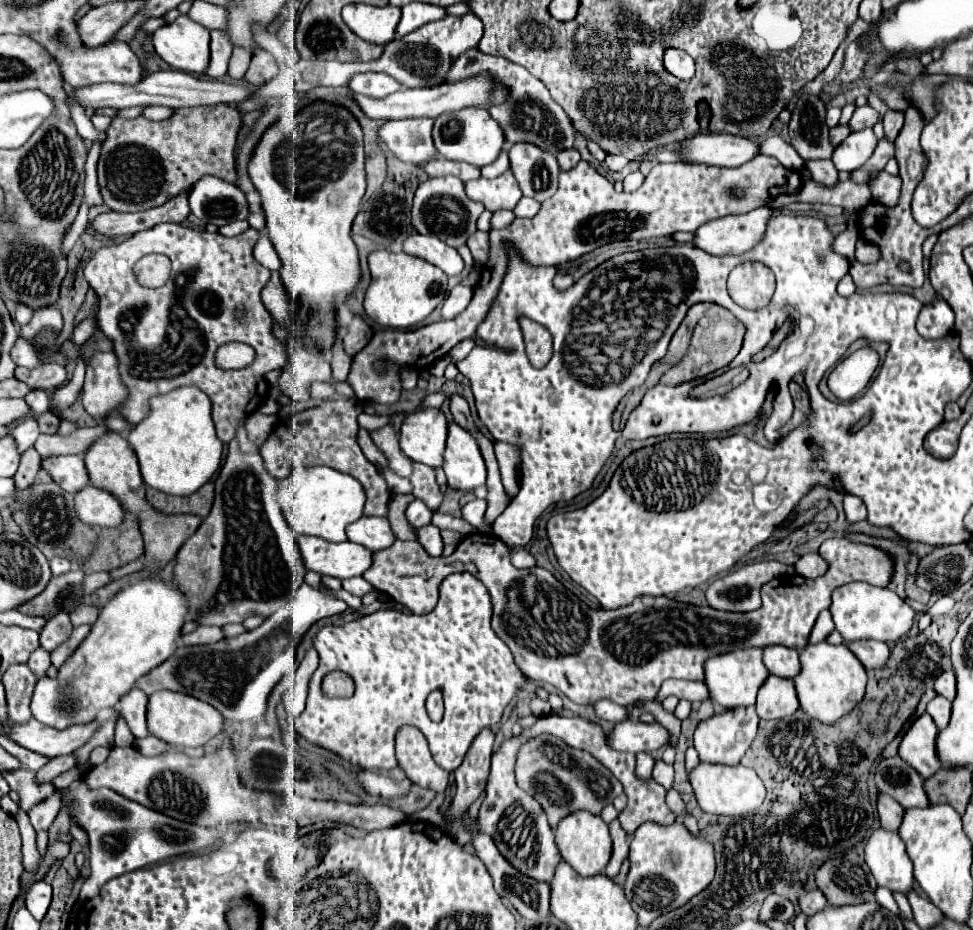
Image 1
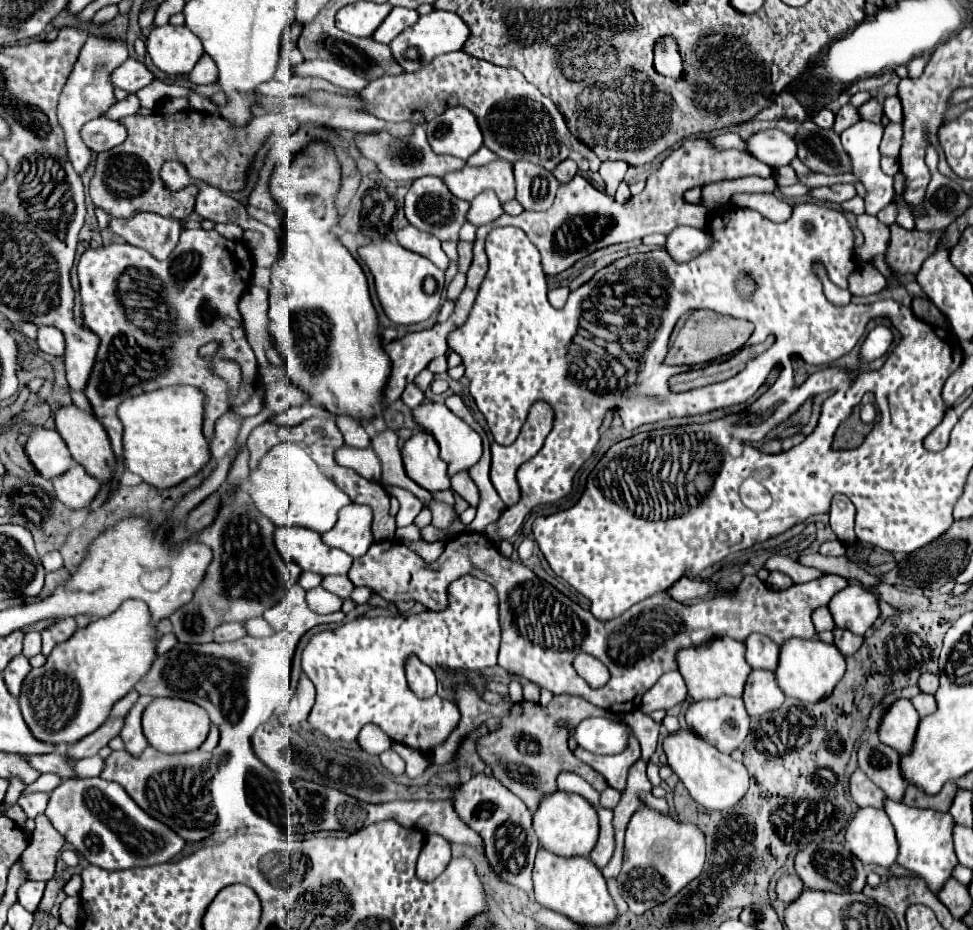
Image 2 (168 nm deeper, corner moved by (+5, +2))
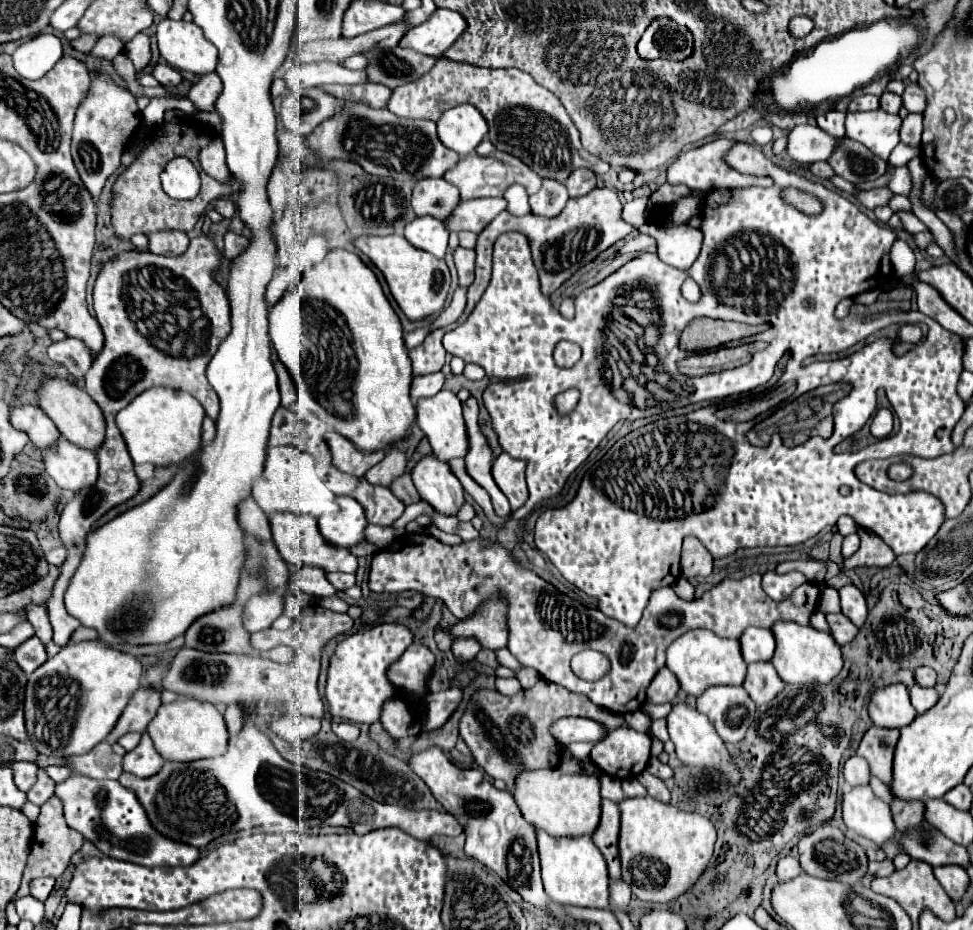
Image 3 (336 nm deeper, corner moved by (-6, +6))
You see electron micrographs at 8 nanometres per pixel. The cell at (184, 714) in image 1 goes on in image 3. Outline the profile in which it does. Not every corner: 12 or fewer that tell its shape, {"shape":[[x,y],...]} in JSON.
{"shape":[[195,698],[161,704],[147,732],[165,760],[225,752],[227,726]]}

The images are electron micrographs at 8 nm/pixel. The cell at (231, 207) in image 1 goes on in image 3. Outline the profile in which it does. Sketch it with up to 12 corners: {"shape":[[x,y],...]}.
{"shape":[[227,198],[215,202],[215,210],[225,218],[233,218],[235,204]]}

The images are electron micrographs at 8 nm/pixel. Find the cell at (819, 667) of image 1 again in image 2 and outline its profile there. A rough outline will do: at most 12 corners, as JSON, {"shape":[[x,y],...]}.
{"shape":[[780,644],[776,682],[786,696],[818,702],[844,676],[834,644]]}

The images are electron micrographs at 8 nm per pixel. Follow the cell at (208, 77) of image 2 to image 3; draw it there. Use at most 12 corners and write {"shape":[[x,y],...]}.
{"shape":[[203,74],[187,98],[209,112],[223,90],[219,76]]}

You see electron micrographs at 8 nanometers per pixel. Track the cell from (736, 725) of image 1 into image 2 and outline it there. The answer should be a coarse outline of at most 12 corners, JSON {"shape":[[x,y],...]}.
{"shape":[[742,698],[692,702],[692,728],[726,754],[744,742],[750,718]]}

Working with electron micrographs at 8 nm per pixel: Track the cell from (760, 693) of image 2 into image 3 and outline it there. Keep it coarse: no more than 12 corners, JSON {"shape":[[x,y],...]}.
{"shape":[[771,662],[749,664],[743,688],[761,706],[785,682]]}

